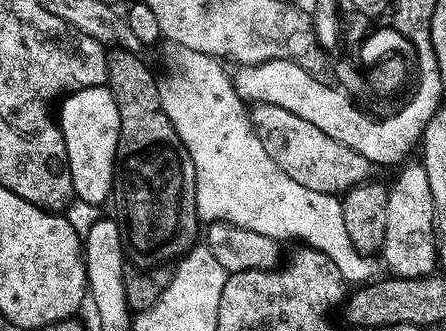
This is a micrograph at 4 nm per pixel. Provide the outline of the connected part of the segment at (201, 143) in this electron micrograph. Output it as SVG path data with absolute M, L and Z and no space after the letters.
M181 42L171 43L168 48L170 49L163 54L162 61L156 64L156 68L163 77L174 75L167 84L165 81L161 85L162 97L175 137L182 141L192 158L195 213L209 222L246 222L248 226L279 232L292 237L303 246L319 248L338 260L349 261L349 256L355 255L356 249L348 238L348 230L344 230L341 199L333 192L308 186L308 182L296 178L296 174L292 174L286 163L272 151L264 139L262 125L255 111L254 114L251 111L251 103L246 102L236 90L234 73L227 58Z

